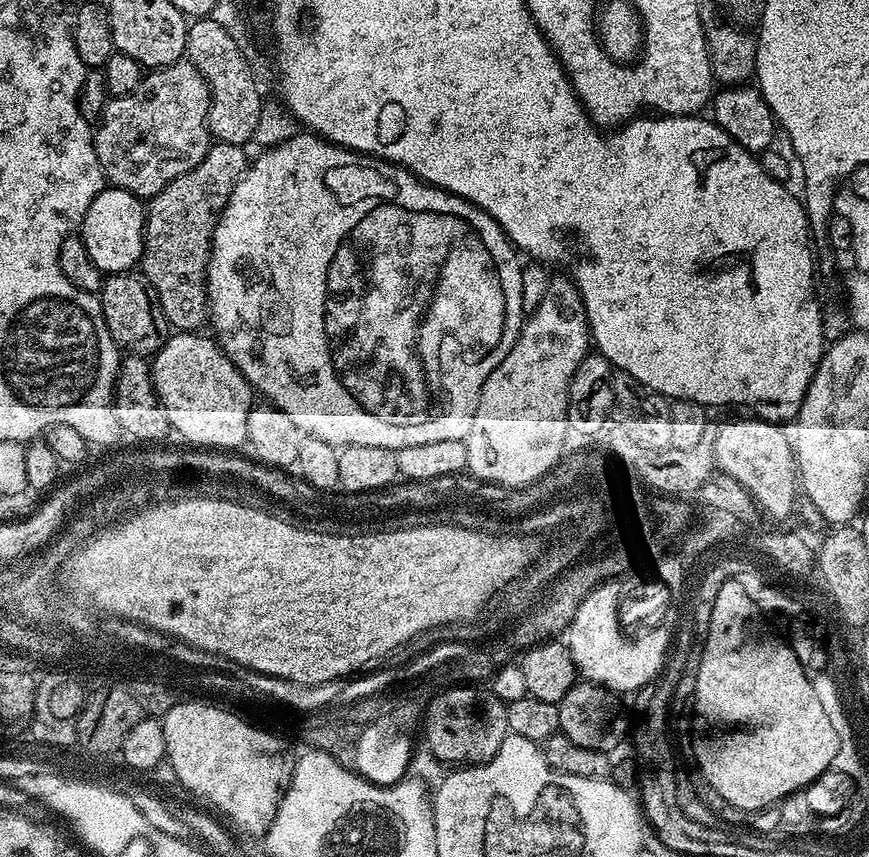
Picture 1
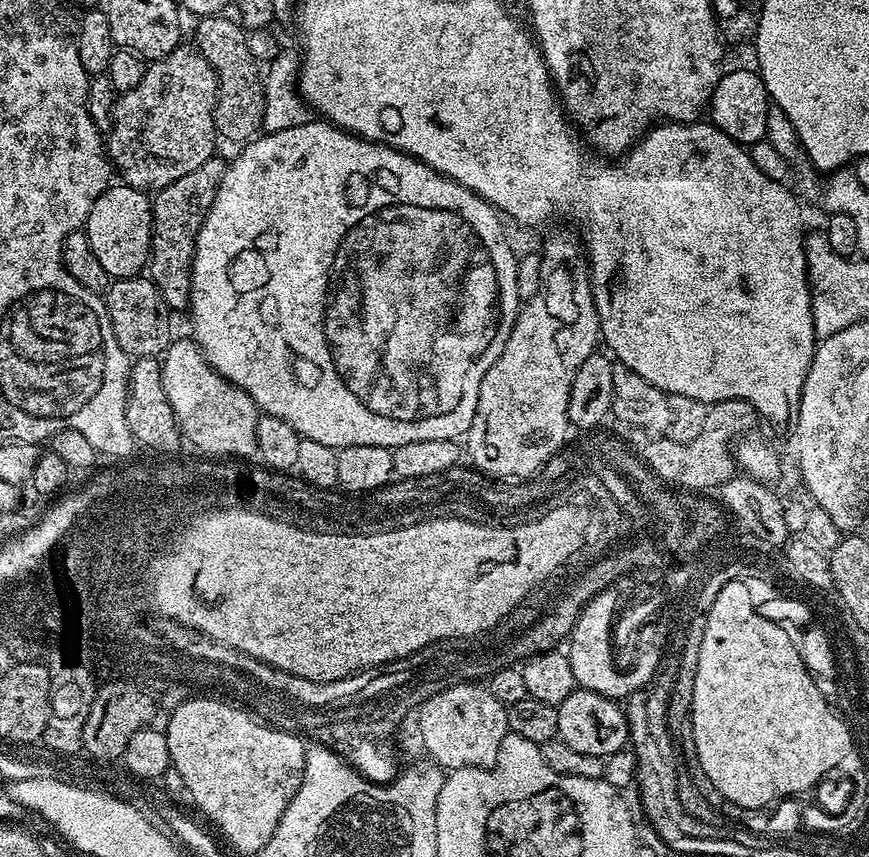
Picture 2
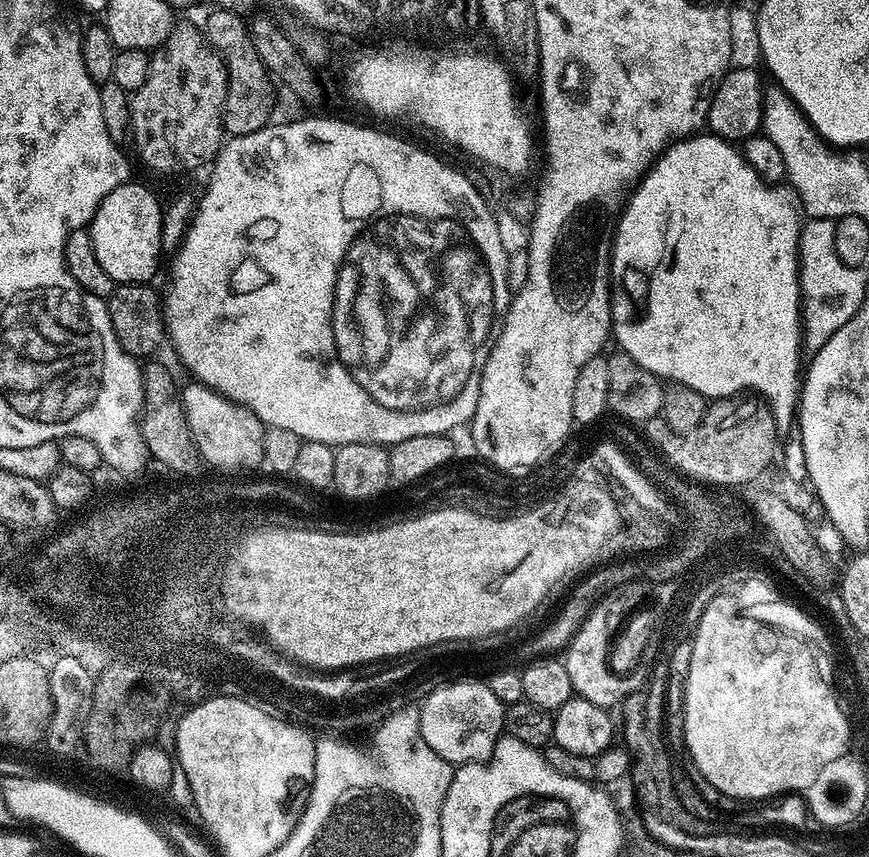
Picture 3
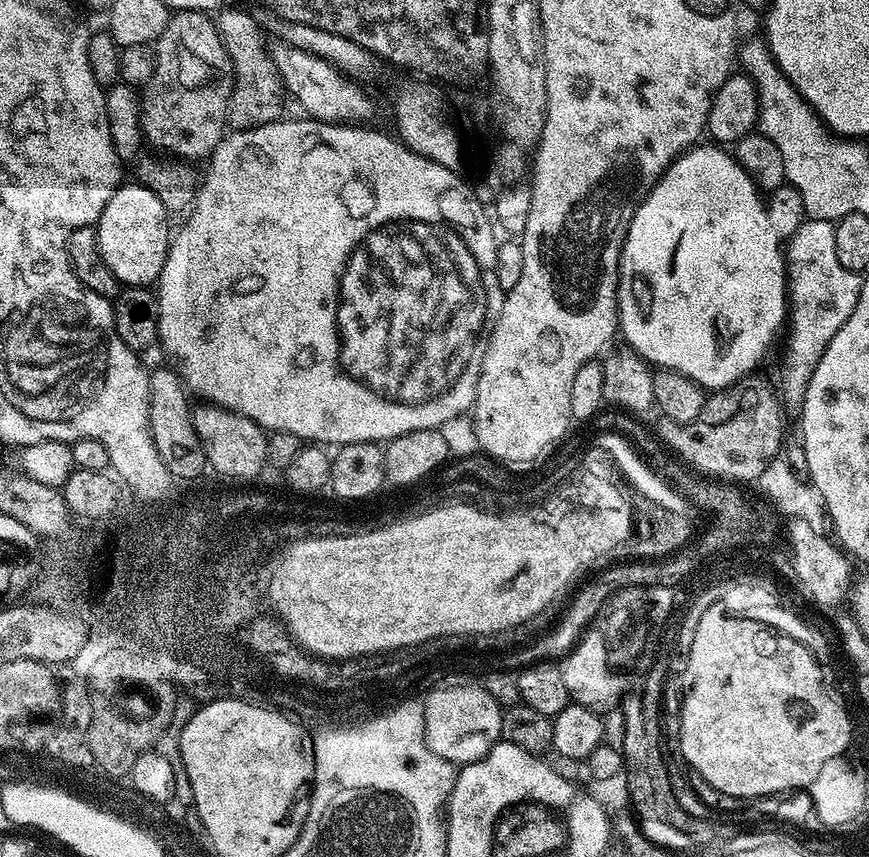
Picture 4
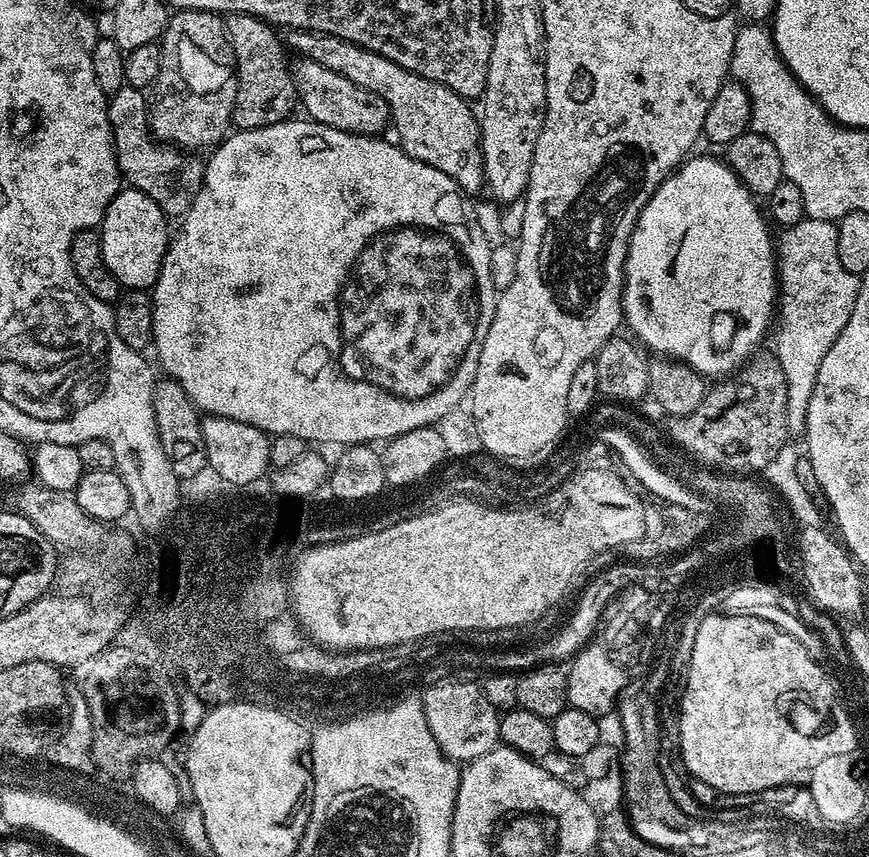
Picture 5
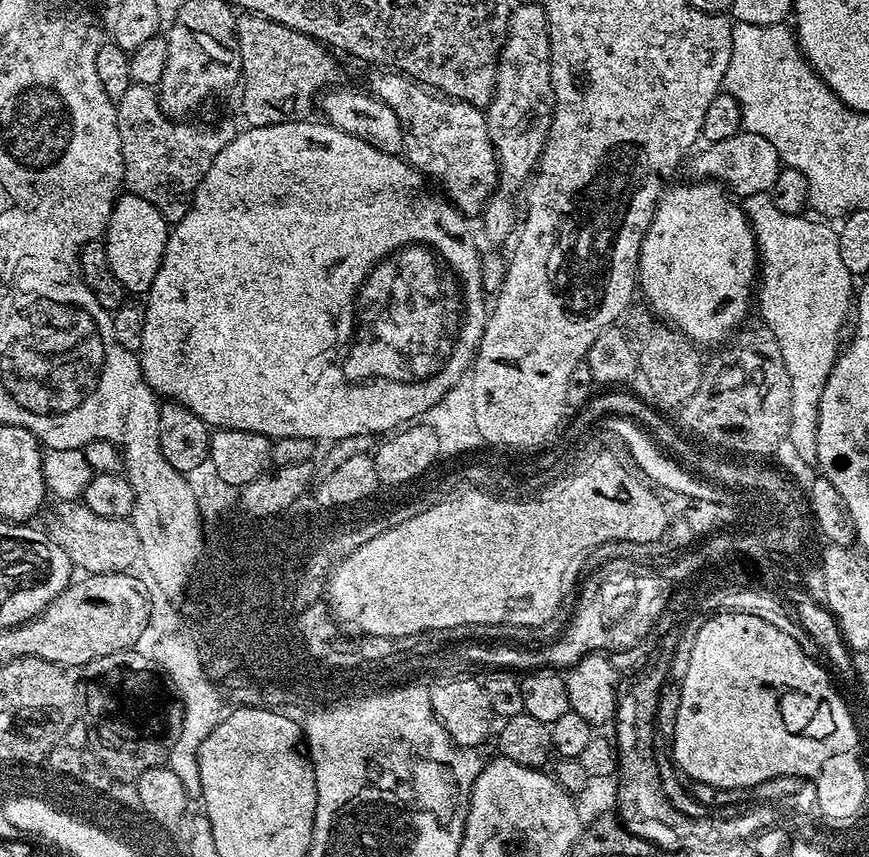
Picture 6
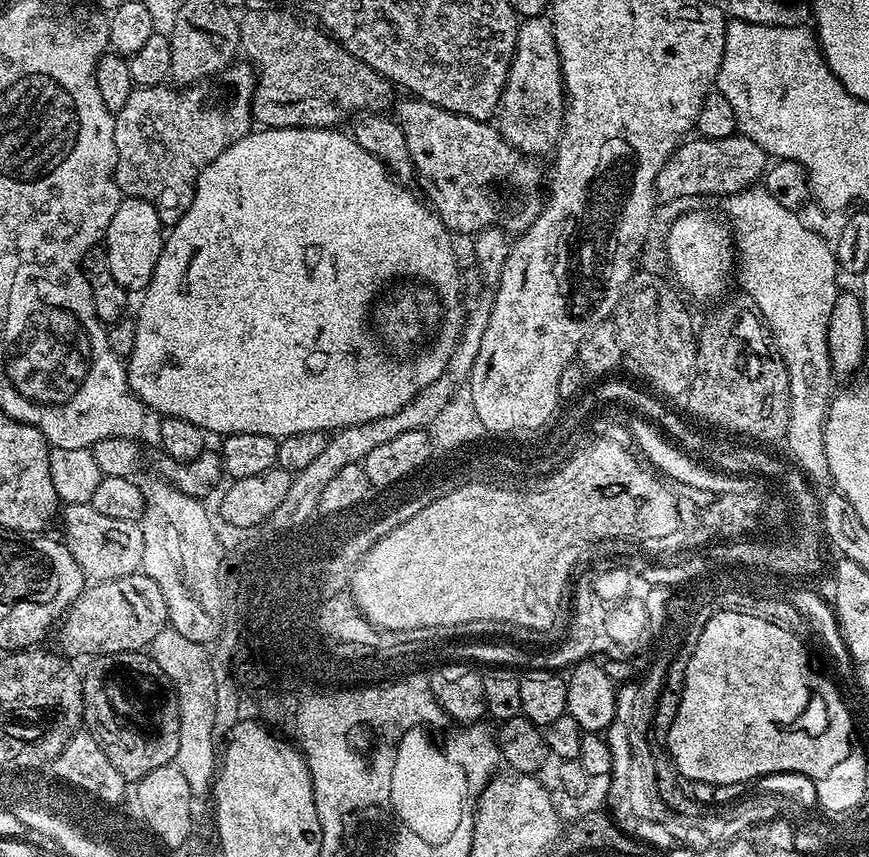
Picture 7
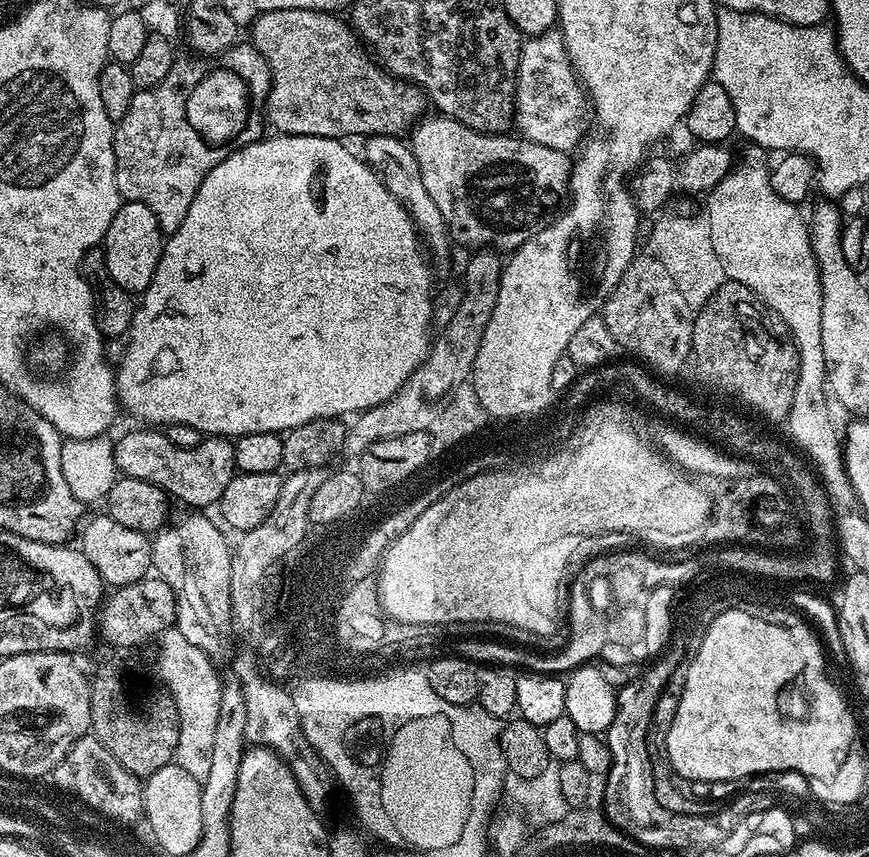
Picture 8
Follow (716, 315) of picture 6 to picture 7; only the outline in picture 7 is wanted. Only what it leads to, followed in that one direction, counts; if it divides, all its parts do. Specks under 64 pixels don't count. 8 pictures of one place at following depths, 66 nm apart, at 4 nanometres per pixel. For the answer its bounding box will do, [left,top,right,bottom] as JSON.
[668,212,737,300]

